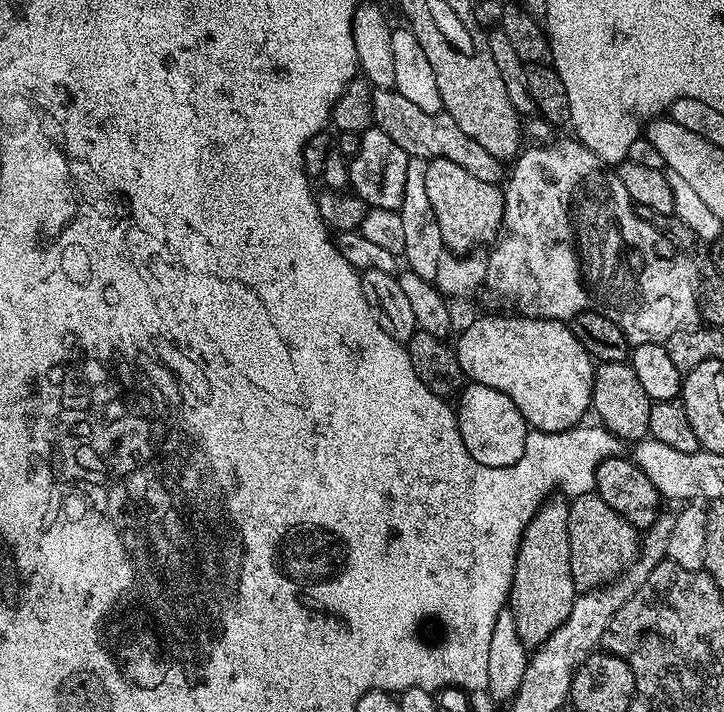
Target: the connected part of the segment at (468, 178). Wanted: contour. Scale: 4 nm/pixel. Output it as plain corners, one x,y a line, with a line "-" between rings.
446,158
429,160
426,166
426,195
430,198
430,206
434,206
434,218
438,222
438,230
442,230
442,242
449,252
467,254
473,250
483,249
491,245
501,235
504,227
504,194
500,184
482,182
470,174
470,170
462,170
455,162

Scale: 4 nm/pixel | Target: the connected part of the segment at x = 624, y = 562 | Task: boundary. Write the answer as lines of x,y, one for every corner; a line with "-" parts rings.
595,491
575,497
568,505
570,534
570,574
584,590
599,588
617,579
632,567
640,554
641,533
622,514
610,510

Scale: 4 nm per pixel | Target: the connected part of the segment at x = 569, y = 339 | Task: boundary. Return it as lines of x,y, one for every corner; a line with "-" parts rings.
508,314
512,316
480,316
473,324
468,324
464,328
464,333
457,338
454,343
454,351
458,358
458,366
462,366
465,377
471,383
481,384
482,386
490,386
494,390
498,390
502,394
506,394
510,398
510,402
514,402
514,406
518,406
518,410
522,414
524,421
528,423
529,429
538,432
565,432
567,428
575,428
585,419
584,415
589,415
592,407
592,383
594,382
594,361
590,353
588,353
582,344
572,333
571,327
563,320
543,320
542,318
534,318
533,316
521,316
519,314

